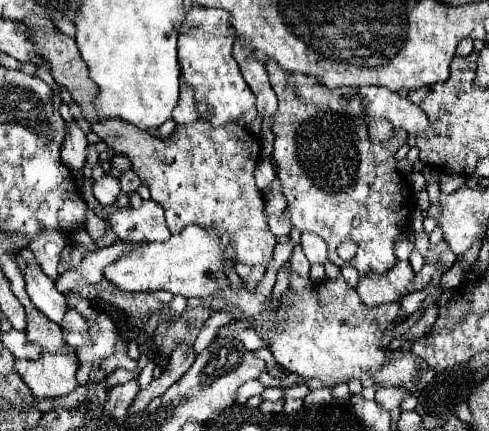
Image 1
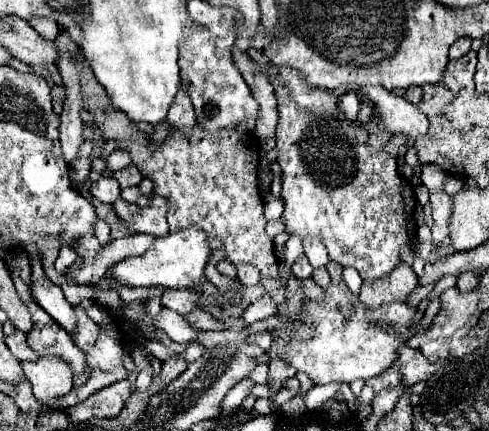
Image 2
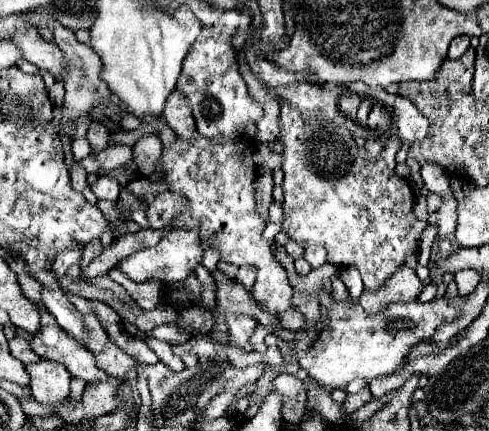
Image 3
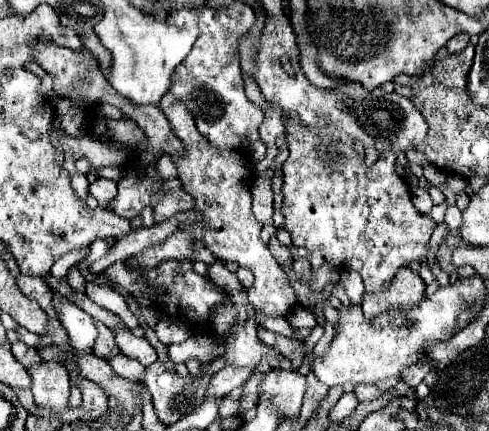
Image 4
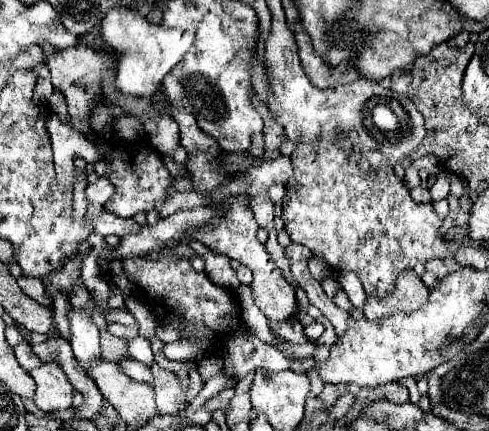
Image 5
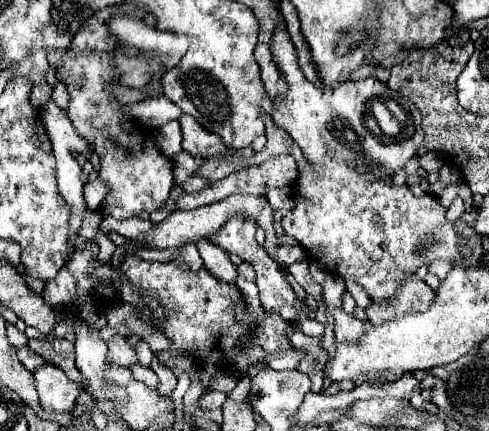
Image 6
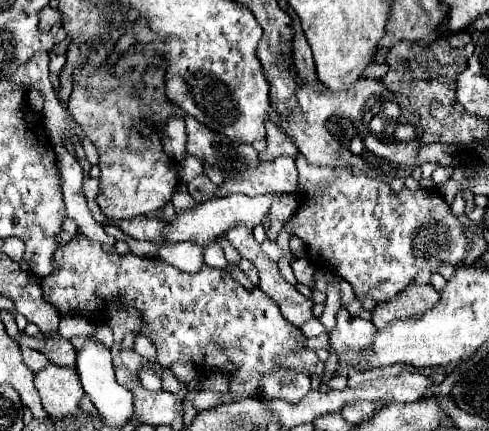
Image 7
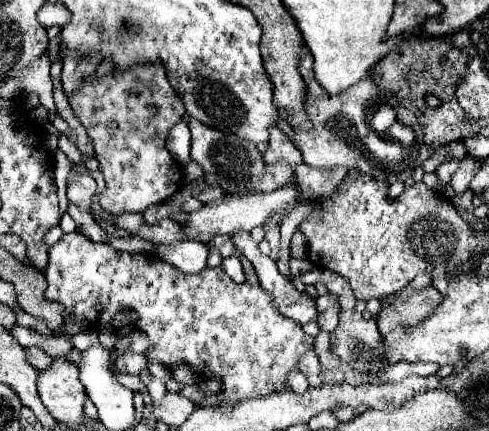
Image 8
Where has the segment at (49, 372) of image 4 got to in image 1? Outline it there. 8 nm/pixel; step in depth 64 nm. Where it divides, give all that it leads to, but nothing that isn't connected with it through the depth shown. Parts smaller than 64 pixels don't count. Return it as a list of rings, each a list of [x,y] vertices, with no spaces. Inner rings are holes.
[[[58,350],[54,354],[42,352],[38,360],[16,360],[14,370],[30,388],[30,392],[42,398],[58,398],[70,394],[76,382],[78,358],[74,350]]]

